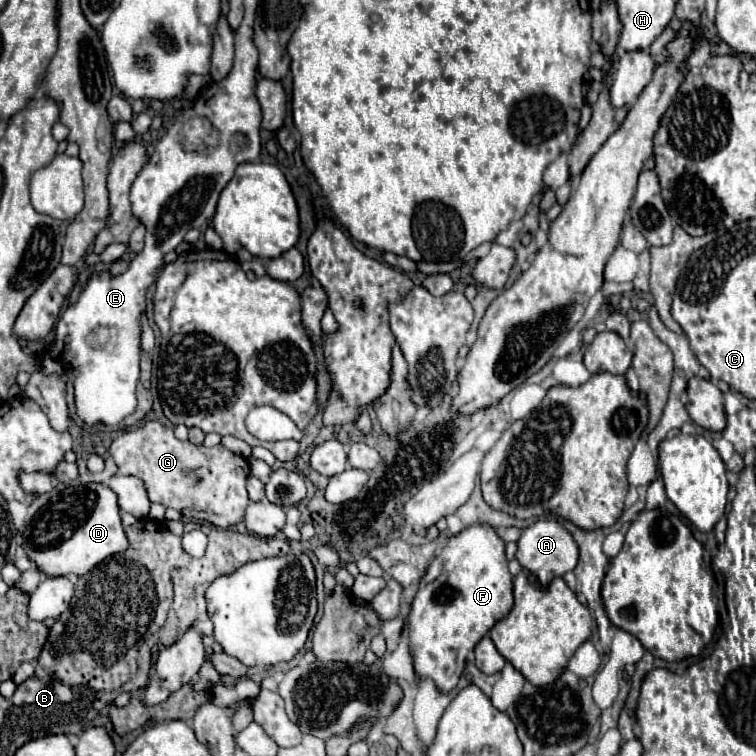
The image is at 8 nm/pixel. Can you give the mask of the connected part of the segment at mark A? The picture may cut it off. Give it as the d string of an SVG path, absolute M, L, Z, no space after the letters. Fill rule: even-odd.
M540 520L522 532L522 536L518 540L516 560L542 586L548 586L556 576L564 576L566 572L574 570L574 566L578 562L578 546L572 540L572 536L556 520Z

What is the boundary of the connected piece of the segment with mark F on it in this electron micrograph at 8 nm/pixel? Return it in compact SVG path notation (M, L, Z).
M478 524L448 538L448 544L428 566L404 622L416 678L430 678L440 692L450 692L460 680L468 650L498 620L506 618L512 604L512 576L508 574L504 542L494 528Z

